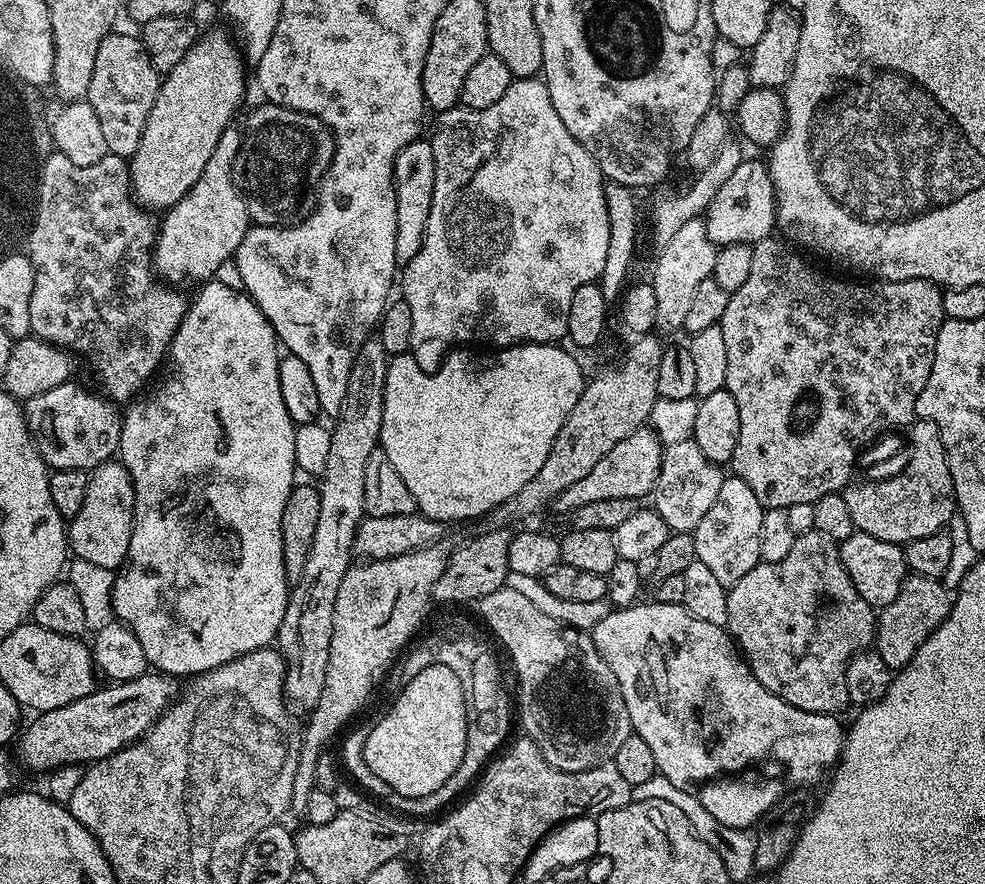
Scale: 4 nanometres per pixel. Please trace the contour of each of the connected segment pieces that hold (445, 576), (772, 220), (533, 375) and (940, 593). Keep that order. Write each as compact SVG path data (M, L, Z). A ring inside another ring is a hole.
M508 528L484 530L481 536L468 540L464 545L453 547L452 557L446 562L442 576L432 591L433 601L444 604L460 604L463 600L480 601L486 594L505 587L507 582L508 558L513 533Z
M746 158L738 170L714 194L707 211L702 216L706 234L713 244L751 244L773 235L776 223L776 191L763 159Z
M509 344L492 350L496 352L489 356L467 356L467 351L452 350L437 372L423 372L412 354L389 359L379 447L414 494L419 515L441 522L487 517L538 474L586 383L579 362L560 347L564 346Z
M909 574L902 590L898 590L898 598L894 598L890 606L879 609L874 651L891 670L904 668L910 658L914 658L918 646L922 646L922 642L926 642L926 638L930 638L930 634L934 634L937 626L950 614L952 602L949 589L940 580Z

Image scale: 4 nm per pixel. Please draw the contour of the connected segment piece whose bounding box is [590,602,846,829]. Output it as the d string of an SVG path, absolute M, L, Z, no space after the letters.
M637 602L630 608L611 610L592 628L590 635L598 654L602 654L606 666L614 670L614 678L618 678L618 686L622 686L622 698L626 698L626 710L630 710L632 731L642 738L642 742L647 742L650 746L659 775L670 778L674 786L682 786L682 790L694 794L694 798L698 798L702 806L706 806L706 810L710 810L710 814L714 814L714 818L722 822L722 826L751 829L752 824L759 825L785 799L789 790L800 790L803 784L816 784L820 779L823 781L835 769L840 753L844 751L846 735L845 725L840 725L835 715L798 710L790 706L790 702L778 698L778 694L770 694L770 690L766 690L766 686L762 686L762 682L754 678L754 674L748 669L748 661L744 659L731 635L724 628L710 626L710 622L702 622L702 618L694 618L679 604L644 603Z

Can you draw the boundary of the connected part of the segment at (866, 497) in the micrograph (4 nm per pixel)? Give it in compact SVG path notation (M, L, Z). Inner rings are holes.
M913 420L906 432L906 444L908 461L901 472L893 471L883 478L871 478L872 480L856 478L842 490L846 506L850 509L850 518L854 518L856 531L870 534L873 538L882 538L882 542L894 542L901 546L914 542L914 538L926 538L926 534L945 531L950 518L958 512L946 446L942 446L942 434L938 434L938 426L929 420Z

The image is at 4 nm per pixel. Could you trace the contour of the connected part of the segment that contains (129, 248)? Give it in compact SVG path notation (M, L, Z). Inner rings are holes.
M53 151L50 156L43 160L38 173L38 195L35 197L35 211L31 229L26 237L26 244L28 244L26 255L34 266L34 294L30 294L31 335L37 336L39 340L44 340L56 348L62 348L69 354L75 354L77 357L79 357L78 355L85 356L92 363L97 378L104 383L105 389L103 388L103 391L116 402L121 402L120 400L124 400L123 402L131 401L145 387L143 384L155 374L156 367L160 363L160 367L165 363L168 348L172 345L174 334L187 314L190 303L189 297L184 297L176 289L179 287L169 286L167 283L161 282L154 271L154 249L158 235L158 220L157 217L152 217L155 215L151 211L145 210L136 203L130 187L132 175L128 172L128 166L129 161L125 157L111 154L102 157L98 162L93 162L90 166L77 166L76 163L70 162L70 158L66 158L66 154Z

